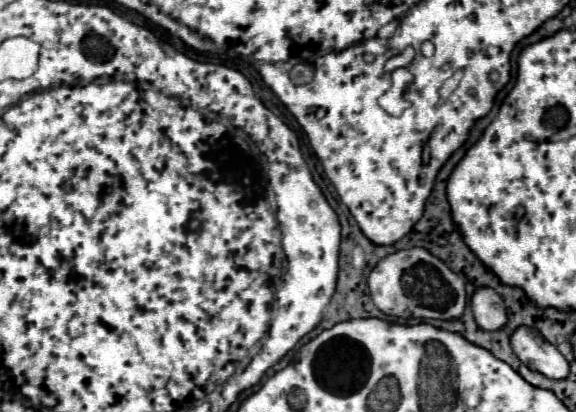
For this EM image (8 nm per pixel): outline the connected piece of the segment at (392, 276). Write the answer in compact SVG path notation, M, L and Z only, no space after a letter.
M408 248L386 256L368 276L372 302L386 316L418 320L460 320L466 308L464 280L424 248Z

